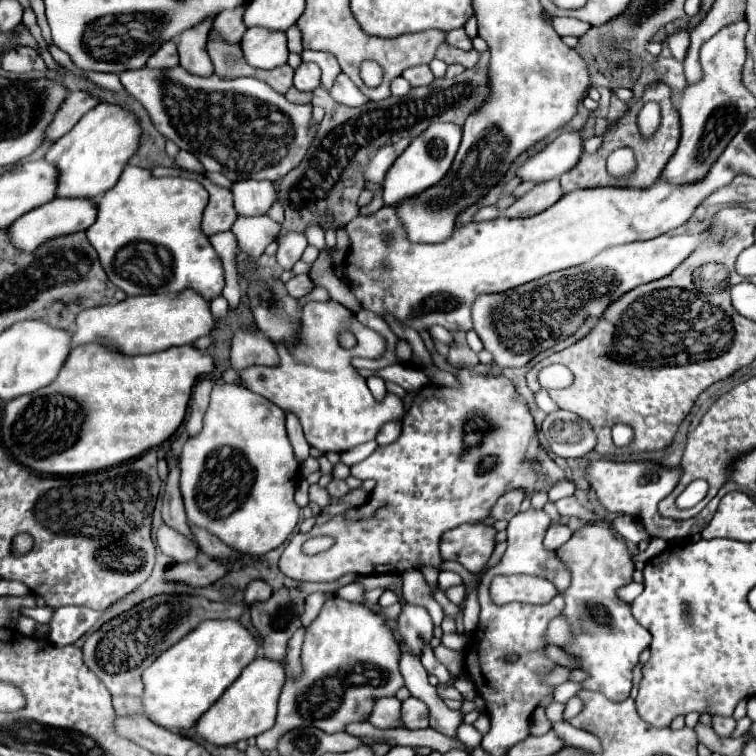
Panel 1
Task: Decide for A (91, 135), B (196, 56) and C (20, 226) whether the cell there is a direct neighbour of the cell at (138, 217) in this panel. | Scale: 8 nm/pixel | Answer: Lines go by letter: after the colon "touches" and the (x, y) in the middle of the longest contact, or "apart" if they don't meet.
A: touches (115, 184)
B: apart
C: touches (95, 216)

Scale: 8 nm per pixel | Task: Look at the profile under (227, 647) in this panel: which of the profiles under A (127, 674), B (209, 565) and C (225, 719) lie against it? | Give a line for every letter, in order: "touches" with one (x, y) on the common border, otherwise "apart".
A: touches (177, 642)
B: apart
C: touches (225, 690)

